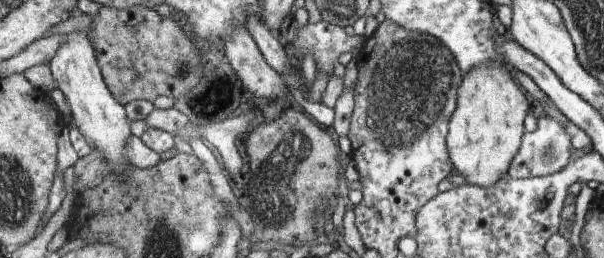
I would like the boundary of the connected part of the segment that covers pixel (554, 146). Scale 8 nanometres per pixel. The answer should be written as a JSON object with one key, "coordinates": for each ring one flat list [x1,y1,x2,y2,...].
{"coordinates":[[536,113,536,127,532,132,525,132,521,139,520,147,516,155,509,163,508,175,513,179,531,178,535,176,546,176,561,171,569,161,569,149,571,139,565,133,564,128,546,113]]}

